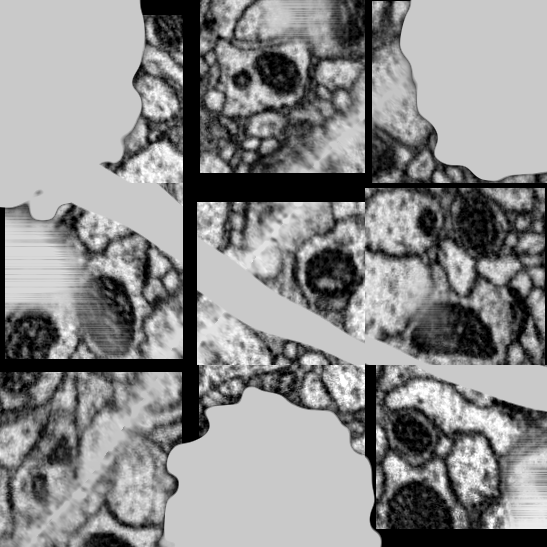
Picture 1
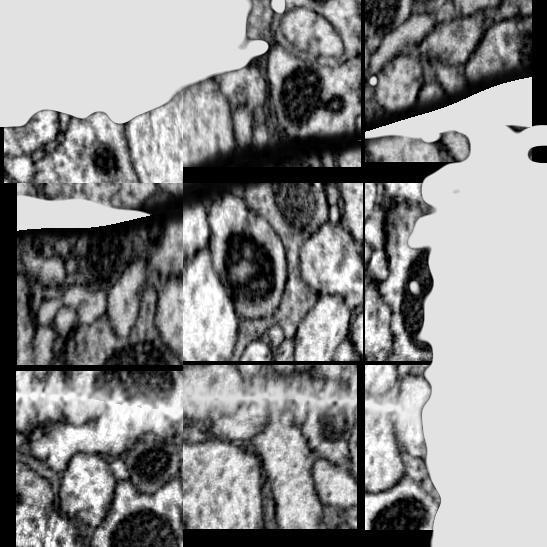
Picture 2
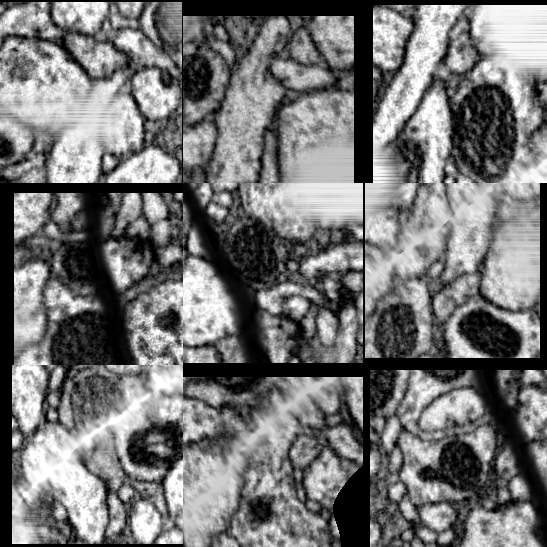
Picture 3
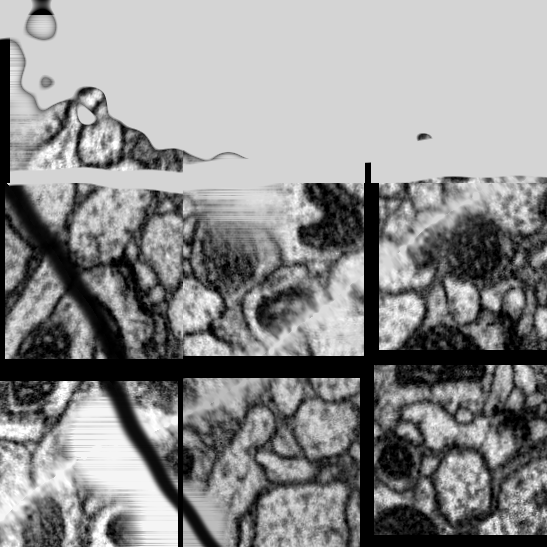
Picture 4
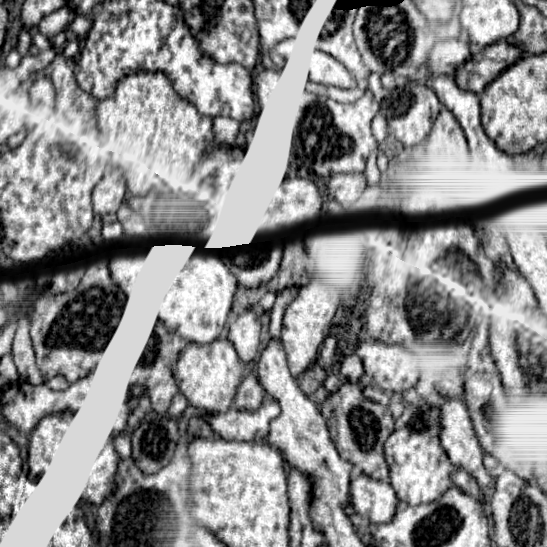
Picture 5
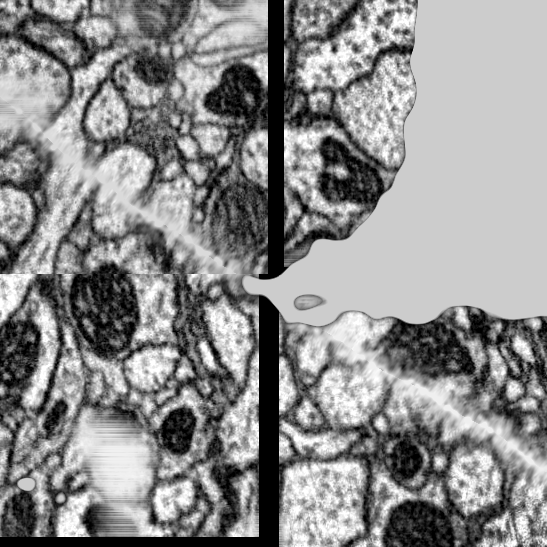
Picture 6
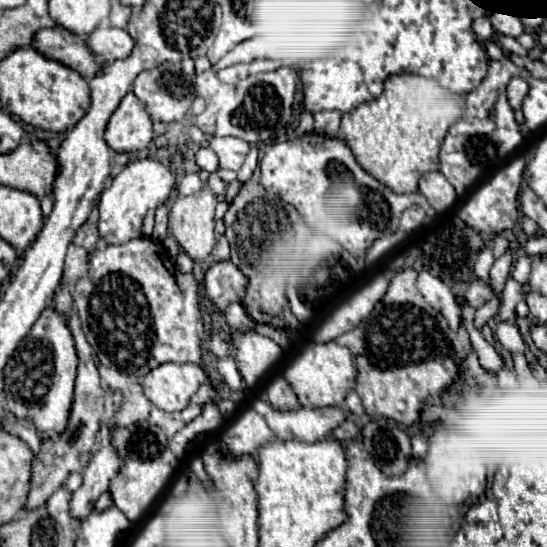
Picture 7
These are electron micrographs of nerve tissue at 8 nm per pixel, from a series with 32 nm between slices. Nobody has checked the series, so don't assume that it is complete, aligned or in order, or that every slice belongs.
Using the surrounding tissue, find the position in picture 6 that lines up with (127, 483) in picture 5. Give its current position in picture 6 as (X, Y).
(436, 497)

